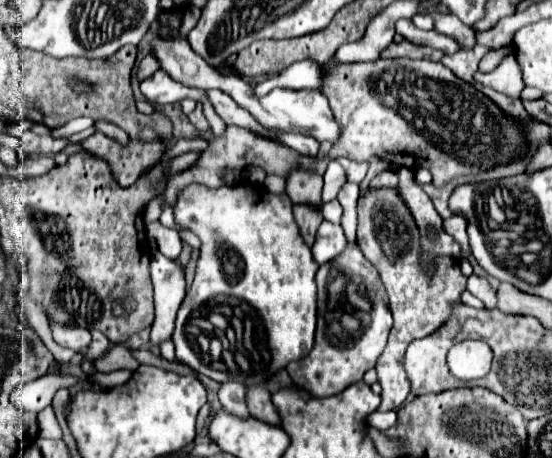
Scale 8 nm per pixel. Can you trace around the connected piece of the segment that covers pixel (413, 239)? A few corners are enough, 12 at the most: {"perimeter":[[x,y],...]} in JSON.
{"perimeter":[[393,186],[357,204],[357,244],[389,292],[381,408],[409,396],[407,346],[449,318],[459,260],[421,264],[419,228]]}

